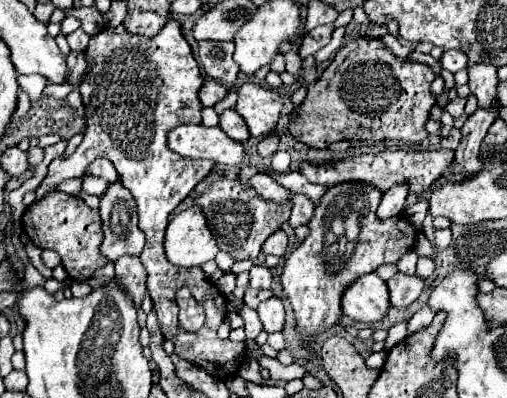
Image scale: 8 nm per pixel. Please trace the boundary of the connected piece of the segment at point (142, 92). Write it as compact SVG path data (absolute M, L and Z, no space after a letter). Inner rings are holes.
M168 18L164 28L154 38L146 38L146 36L140 36L140 34L130 34L124 26L106 28L106 30L100 30L98 34L90 36L90 44L84 50L84 56L86 56L86 62L90 66L90 70L86 74L86 80L80 84L80 94L82 94L82 100L84 100L84 106L86 106L84 140L76 148L74 154L58 156L58 158L54 158L50 162L46 178L36 188L34 202L42 200L46 194L54 192L62 180L66 180L66 178L82 178L86 174L88 166L96 158L102 158L102 156L110 158L112 164L116 166L118 174L120 174L122 184L134 194L134 198L138 202L140 230L146 234L146 246L144 246L144 252L140 254L140 260L142 260L142 264L144 264L144 268L148 272L148 282L146 282L148 284L148 294L152 296L154 310L158 314L164 338L174 342L174 346L176 346L174 352L180 358L190 360L190 362L198 364L200 368L204 368L210 376L216 376L216 378L224 380L226 376L234 374L238 370L240 362L244 360L244 342L220 340L216 336L218 326L226 318L226 298L206 278L206 274L204 274L204 270L200 266L178 268L178 266L170 264L170 260L164 254L164 232L166 232L166 226L168 226L170 212L194 190L194 186L198 182L202 182L212 172L215 164L211 160L190 160L190 158L178 156L176 152L172 152L168 148L168 132L172 132L180 124L200 124L202 122L202 116L200 116L202 104L198 100L198 88L202 86L204 78L200 74L200 68L196 64L192 48L190 48L190 44L186 42L186 38L182 34L182 24L178 20L174 20L174 18ZM182 286L190 288L192 296L206 310L206 324L198 332L182 332L178 328L174 294Z

